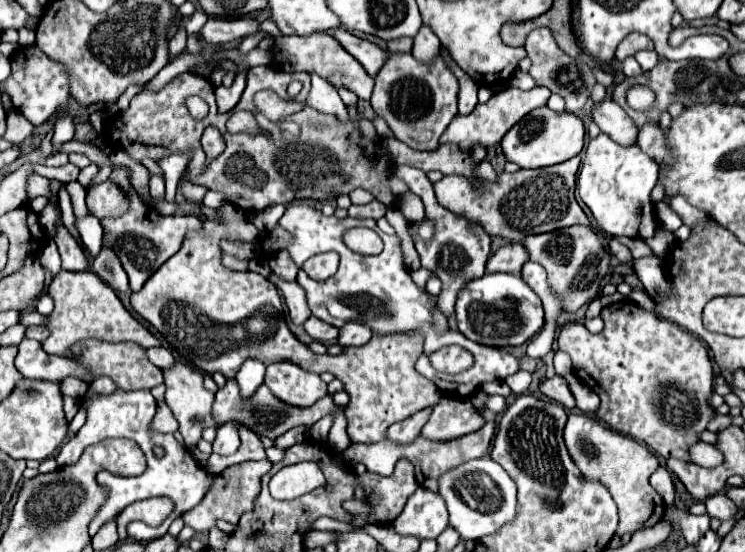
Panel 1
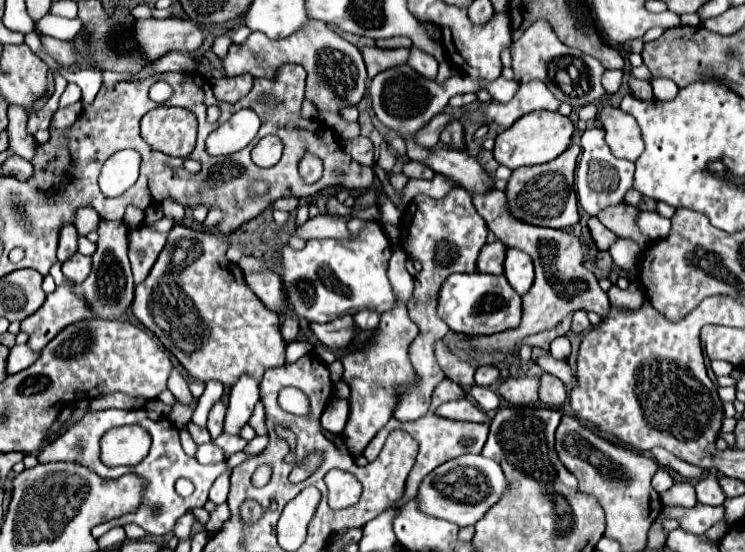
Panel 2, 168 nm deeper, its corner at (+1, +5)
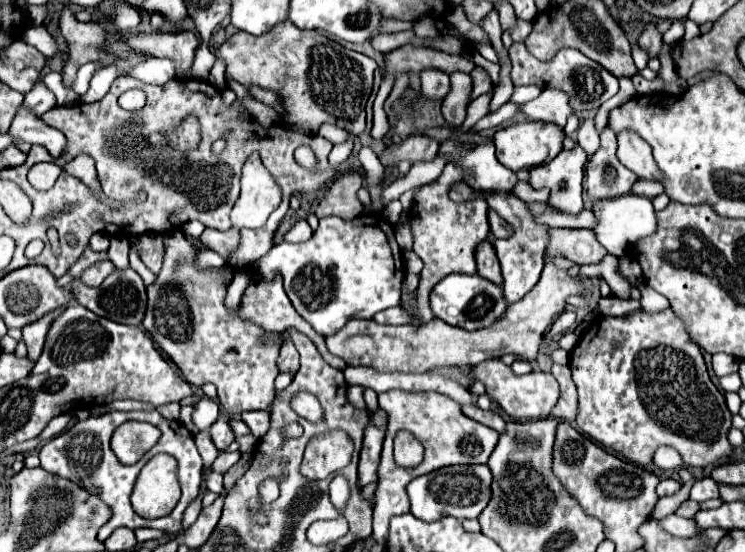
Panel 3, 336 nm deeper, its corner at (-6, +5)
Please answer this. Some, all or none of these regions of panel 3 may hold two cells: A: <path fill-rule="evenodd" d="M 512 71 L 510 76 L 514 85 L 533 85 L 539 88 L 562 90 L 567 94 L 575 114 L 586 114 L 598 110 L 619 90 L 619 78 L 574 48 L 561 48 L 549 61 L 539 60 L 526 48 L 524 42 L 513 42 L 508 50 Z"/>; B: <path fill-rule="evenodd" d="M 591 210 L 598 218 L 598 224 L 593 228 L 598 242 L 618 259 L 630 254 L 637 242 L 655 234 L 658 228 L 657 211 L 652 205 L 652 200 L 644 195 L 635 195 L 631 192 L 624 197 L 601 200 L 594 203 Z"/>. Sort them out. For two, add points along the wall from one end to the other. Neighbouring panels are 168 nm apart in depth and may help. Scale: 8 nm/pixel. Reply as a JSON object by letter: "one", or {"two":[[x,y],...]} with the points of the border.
{"A":"one","B":"one"}

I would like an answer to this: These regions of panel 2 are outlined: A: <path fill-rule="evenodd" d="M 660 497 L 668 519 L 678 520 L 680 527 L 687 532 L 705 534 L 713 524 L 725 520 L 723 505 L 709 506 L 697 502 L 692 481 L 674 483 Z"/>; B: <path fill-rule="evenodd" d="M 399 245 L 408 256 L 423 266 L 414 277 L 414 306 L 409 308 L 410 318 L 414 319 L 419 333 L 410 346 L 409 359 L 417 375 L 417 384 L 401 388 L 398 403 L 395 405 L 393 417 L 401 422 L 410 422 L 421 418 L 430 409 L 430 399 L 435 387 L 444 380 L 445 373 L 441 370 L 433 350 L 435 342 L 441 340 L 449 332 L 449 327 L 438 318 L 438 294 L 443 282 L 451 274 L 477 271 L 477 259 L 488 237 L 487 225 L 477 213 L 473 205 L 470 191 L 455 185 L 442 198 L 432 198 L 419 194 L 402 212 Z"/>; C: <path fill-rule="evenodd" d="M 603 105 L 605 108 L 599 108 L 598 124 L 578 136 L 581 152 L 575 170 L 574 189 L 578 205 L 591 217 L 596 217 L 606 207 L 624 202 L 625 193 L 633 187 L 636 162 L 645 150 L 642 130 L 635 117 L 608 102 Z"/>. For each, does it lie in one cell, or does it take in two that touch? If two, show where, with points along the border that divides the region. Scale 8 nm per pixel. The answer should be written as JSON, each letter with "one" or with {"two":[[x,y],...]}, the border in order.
{"A":{"two":[[697,503],[691,507],[677,505],[666,505],[664,507]]},"B":"one","C":{"two":[[599,123],[605,134],[605,141],[610,151],[619,158],[635,163]]}}

